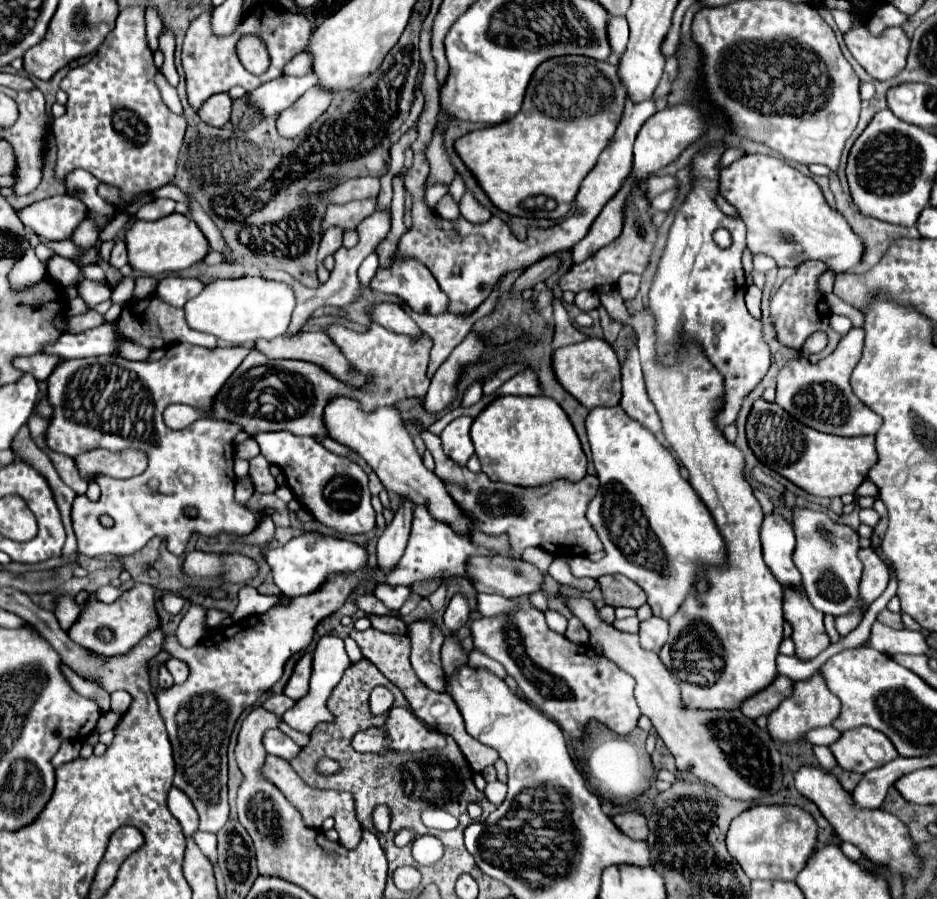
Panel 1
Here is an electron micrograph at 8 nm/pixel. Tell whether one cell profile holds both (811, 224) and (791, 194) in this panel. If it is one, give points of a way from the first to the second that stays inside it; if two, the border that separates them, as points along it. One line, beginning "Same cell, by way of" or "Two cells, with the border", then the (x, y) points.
Same cell, by way of (805, 206)

